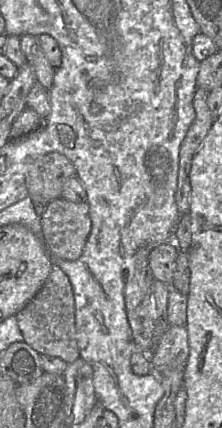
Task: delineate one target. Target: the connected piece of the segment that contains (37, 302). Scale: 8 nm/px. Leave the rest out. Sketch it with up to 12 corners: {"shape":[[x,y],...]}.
{"shape":[[53,263],[16,314],[24,341],[71,364],[79,357],[74,294]]}

